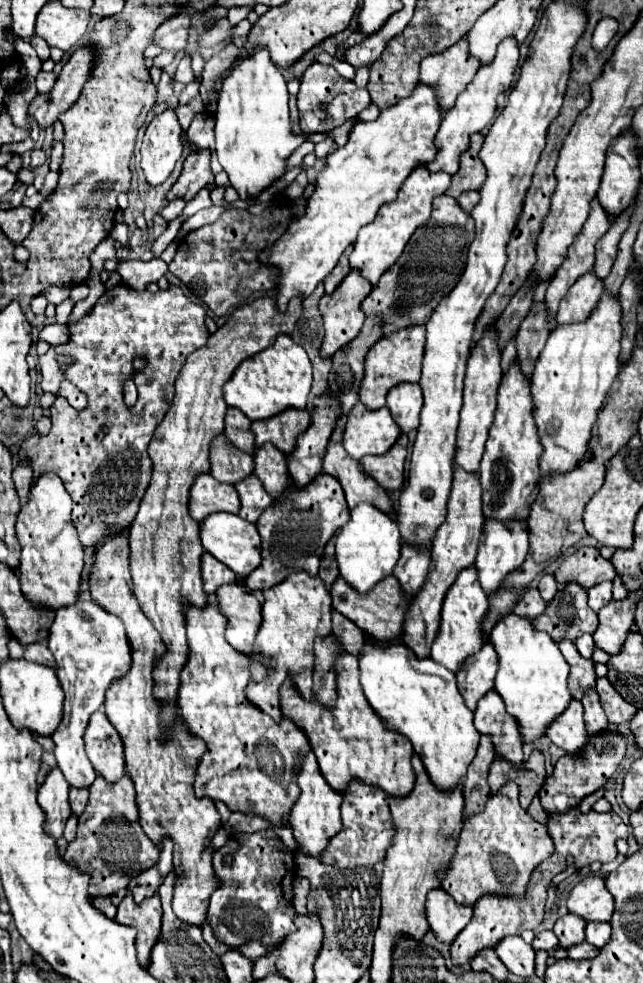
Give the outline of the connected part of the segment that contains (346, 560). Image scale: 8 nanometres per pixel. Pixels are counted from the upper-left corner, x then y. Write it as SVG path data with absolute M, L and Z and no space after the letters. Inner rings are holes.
M360 503L360 507L354 507L350 511L350 521L340 529L340 535L336 539L338 573L356 593L366 595L380 579L392 575L392 569L400 555L400 547L402 537L398 525L394 525L392 519L374 505Z

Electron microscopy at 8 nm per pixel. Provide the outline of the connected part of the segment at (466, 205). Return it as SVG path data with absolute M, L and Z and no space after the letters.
M468 191L468 193L462 193L460 197L458 197L458 203L462 205L462 209L464 211L472 211L472 207L478 203L478 199L480 199L480 195L478 195L478 191Z

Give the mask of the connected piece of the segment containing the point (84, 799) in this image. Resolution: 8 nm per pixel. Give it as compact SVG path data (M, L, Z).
M72 787L72 789L70 789L70 807L72 807L72 813L80 815L80 813L84 811L86 803L88 803L88 789L86 789L86 787L84 787L84 789Z

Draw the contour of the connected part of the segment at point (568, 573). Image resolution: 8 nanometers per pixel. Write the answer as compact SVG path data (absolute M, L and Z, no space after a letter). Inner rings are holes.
M580 547L554 571L556 581L576 581L584 589L590 589L602 581L614 579L614 565L604 559L596 547Z

